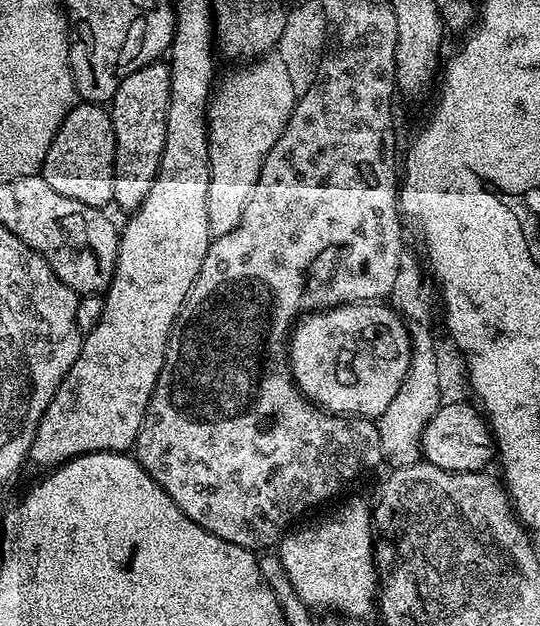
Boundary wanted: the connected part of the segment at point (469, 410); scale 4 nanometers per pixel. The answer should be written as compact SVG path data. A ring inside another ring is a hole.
M473 402L470 404L442 403L422 432L420 455L423 457L424 463L439 466L439 470L448 472L486 471L490 467L488 464L494 463L495 460L495 441L480 407Z

